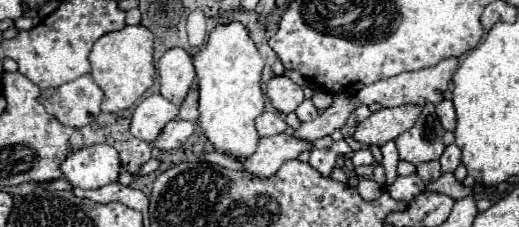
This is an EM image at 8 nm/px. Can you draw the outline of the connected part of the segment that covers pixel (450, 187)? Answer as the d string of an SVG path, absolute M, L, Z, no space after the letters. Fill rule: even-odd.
M444 173L438 181L434 183L428 183L426 185L426 191L432 191L432 193L444 193L452 199L462 199L462 197L473 196L472 187L464 187L460 181L454 179L452 173Z

